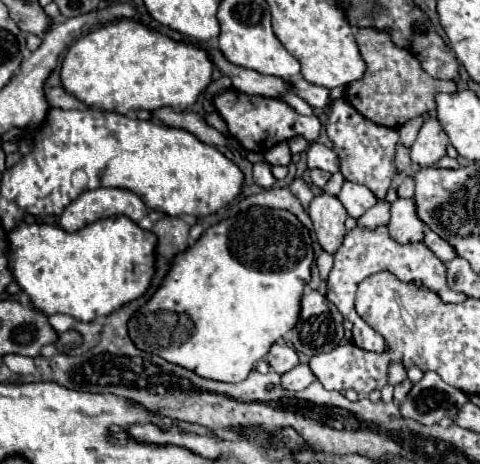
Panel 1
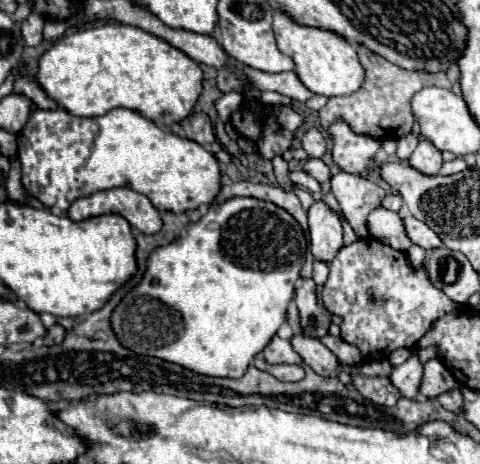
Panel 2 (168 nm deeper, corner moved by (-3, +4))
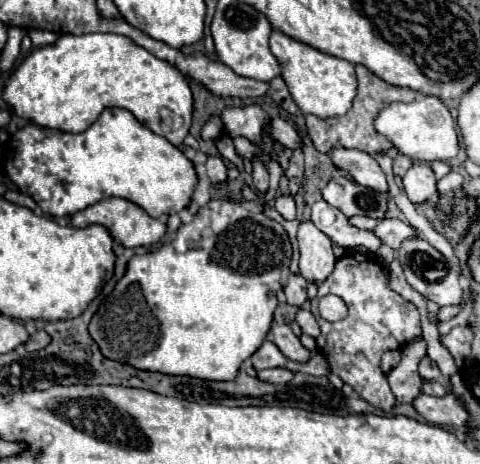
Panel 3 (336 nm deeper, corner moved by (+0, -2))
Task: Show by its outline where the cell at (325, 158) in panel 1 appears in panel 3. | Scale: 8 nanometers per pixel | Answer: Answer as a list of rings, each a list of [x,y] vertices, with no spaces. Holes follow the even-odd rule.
[[[269,118],[269,134],[271,134],[271,138],[275,142],[283,144],[285,148],[295,150],[295,148],[301,146],[301,138],[295,132],[293,124],[287,122],[287,120],[283,120],[283,118]]]

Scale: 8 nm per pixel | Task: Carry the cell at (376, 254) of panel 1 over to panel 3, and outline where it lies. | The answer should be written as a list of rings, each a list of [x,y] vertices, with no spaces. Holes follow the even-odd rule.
[[[347,254],[337,260],[333,274],[319,286],[317,298],[311,300],[311,312],[321,326],[317,348],[327,358],[331,372],[337,374],[345,384],[349,384],[363,400],[367,400],[375,408],[381,408],[383,412],[391,412],[395,396],[379,364],[383,352],[401,350],[407,342],[421,336],[419,310],[415,308],[415,304],[403,300],[397,292],[389,290],[387,280],[381,274],[381,264],[377,260],[359,264],[357,260],[353,260],[353,256]],[[327,294],[337,294],[345,300],[349,314],[343,320],[327,322],[319,316],[317,302]]]

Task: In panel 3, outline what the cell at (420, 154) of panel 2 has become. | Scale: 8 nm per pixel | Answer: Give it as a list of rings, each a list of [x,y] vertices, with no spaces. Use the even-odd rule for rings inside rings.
[[[415,162],[415,166],[403,176],[403,190],[413,204],[429,202],[437,194],[435,174],[431,166]]]

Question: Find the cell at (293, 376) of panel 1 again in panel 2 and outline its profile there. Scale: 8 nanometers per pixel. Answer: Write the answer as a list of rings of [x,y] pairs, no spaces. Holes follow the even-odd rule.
[[[276,364],[268,370],[272,376],[284,382],[298,382],[304,378],[304,368],[302,366],[292,366],[292,364]]]

